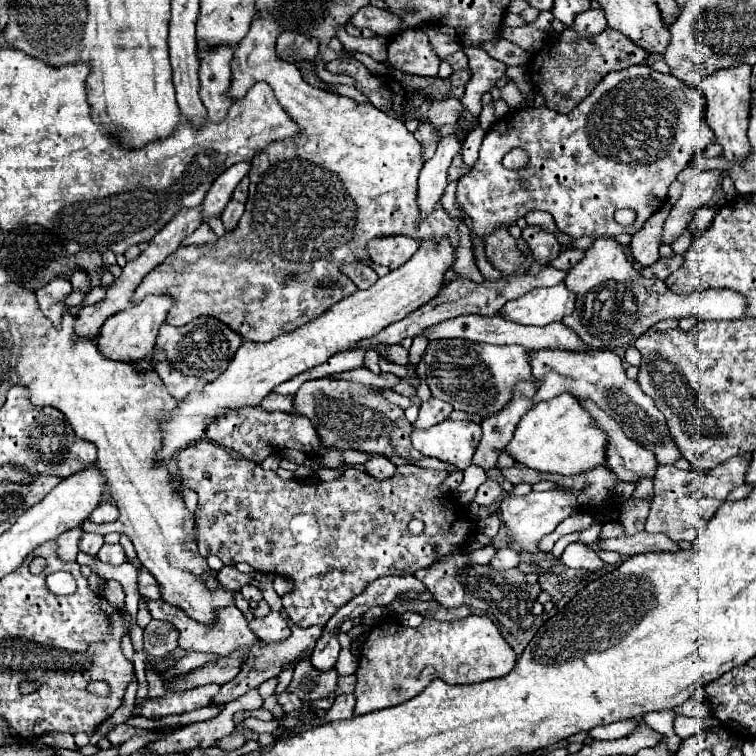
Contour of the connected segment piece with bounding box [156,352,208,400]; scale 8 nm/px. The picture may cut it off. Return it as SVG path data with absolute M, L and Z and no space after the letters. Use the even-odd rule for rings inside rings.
M158 352L156 354L156 372L158 376L164 380L168 392L176 398L176 400L184 400L188 398L188 394L196 392L196 390L202 390L208 382L206 380L200 380L200 378L190 378L190 376L184 376L182 372L176 372L166 360L164 360L164 352Z

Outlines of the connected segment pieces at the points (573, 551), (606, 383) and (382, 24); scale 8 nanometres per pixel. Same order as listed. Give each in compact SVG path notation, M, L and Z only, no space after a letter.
M580 542L568 544L560 558L570 568L584 568L584 570L594 572L594 570L600 570L604 566L604 562L598 558L598 554L590 546L580 544Z
M546 348L546 350L528 350L528 358L532 364L532 372L536 374L536 380L540 382L538 392L534 394L534 404L550 400L564 392L576 396L578 400L592 400L600 410L604 410L610 418L614 418L622 426L622 432L630 440L640 442L644 448L652 450L656 454L656 460L660 460L660 464L674 464L678 458L682 458L680 452L676 452L676 444L672 444L672 436L668 432L664 416L654 406L654 400L642 392L638 382L626 378L622 358L616 352L610 350L572 352Z
M366 6L360 12L356 12L356 16L352 16L352 24L358 28L370 28L376 36L388 36L392 32L396 32L398 28L402 28L400 24L400 16L388 12L388 10L380 10L374 6Z

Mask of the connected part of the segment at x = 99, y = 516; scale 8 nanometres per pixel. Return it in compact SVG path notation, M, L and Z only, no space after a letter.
M98 504L96 510L90 514L90 520L94 524L106 524L114 522L118 518L118 508L114 504Z

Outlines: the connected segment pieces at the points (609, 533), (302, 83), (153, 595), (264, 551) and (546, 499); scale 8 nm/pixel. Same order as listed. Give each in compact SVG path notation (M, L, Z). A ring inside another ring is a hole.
M612 520L612 522L606 522L606 524L602 526L600 538L618 538L618 536L622 536L622 534L624 534L624 526L622 526L620 522Z
M270 14L252 20L248 34L234 50L228 96L240 100L256 82L266 82L286 114L298 124L300 132L288 140L272 142L264 152L258 150L254 154L248 172L250 196L246 200L246 212L232 232L226 232L212 246L180 246L136 288L132 296L134 304L142 302L148 294L166 294L174 298L176 304L166 316L166 322L172 326L184 326L198 316L212 316L230 326L244 340L268 342L280 334L292 332L296 326L308 324L308 320L320 316L338 300L358 290L354 282L340 272L340 266L368 256L368 240L404 234L416 240L450 238L452 246L458 246L456 220L440 204L428 220L416 224L416 180L424 160L422 146L416 142L414 134L406 130L404 122L380 112L370 102L360 104L348 96L310 86L298 66L286 64L276 56L278 34L280 26ZM318 282L332 282L338 284L338 288L316 288Z
M140 570L140 574L138 574L138 592L140 592L140 596L144 596L146 600L156 600L156 598L160 598L158 584L156 584L154 576L152 576L148 570Z
M198 440L190 446L186 446L184 450L180 450L176 454L176 464L178 464L178 472L180 472L180 480L184 486L190 486L196 494L198 494L198 506L196 506L196 512L194 512L194 518L196 518L196 528L198 528L198 548L200 548L200 554L206 558L210 554L216 554L226 566L230 564L238 564L238 562L246 562L250 564L254 570L258 572L270 572L270 574L280 574L280 576L286 576L286 578L292 578L294 584L296 584L296 590L286 594L282 598L284 602L284 610L288 612L288 618L296 624L296 626L302 626L302 628L308 628L308 626L324 626L334 614L338 608L342 608L344 604L348 604L354 596L362 594L364 588L374 582L376 578L382 578L382 576L388 576L388 574L414 574L416 570L422 570L422 568L428 568L432 562L440 560L440 556L448 556L448 552L454 552L456 548L460 548L464 542L468 542L476 530L474 522L470 522L466 516L462 516L458 510L454 508L444 508L444 506L452 506L452 500L444 500L442 494L440 494L440 484L444 482L444 478L448 476L448 472L438 472L438 470L426 470L426 468L418 468L418 466L400 466L398 468L398 474L400 476L394 476L394 478L388 478L388 480L376 480L356 468L346 468L344 476L338 478L338 480L332 480L332 482L302 482L302 480L282 480L276 472L272 470L264 470L260 464L254 464L250 460L244 460L244 458L232 458L222 446L214 444L214 442L208 442L208 440ZM412 518L420 518L424 522L424 532L420 536L414 536L408 532L408 522Z
M560 490L530 492L526 496L508 496L500 504L502 522L506 526L508 540L512 540L512 544L516 548L522 548L522 550L526 550L530 554L538 552L538 540L542 536L552 532L564 518L572 516L578 510L580 510L580 506L578 506L576 494L568 494L568 492L560 492Z

